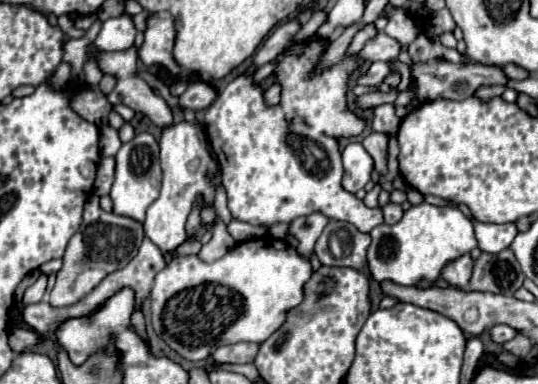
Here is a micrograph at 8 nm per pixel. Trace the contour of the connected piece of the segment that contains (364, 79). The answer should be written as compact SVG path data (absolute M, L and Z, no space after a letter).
M371 63L363 73L357 75L357 85L377 85L383 81L385 75L389 75L393 69L387 63Z

